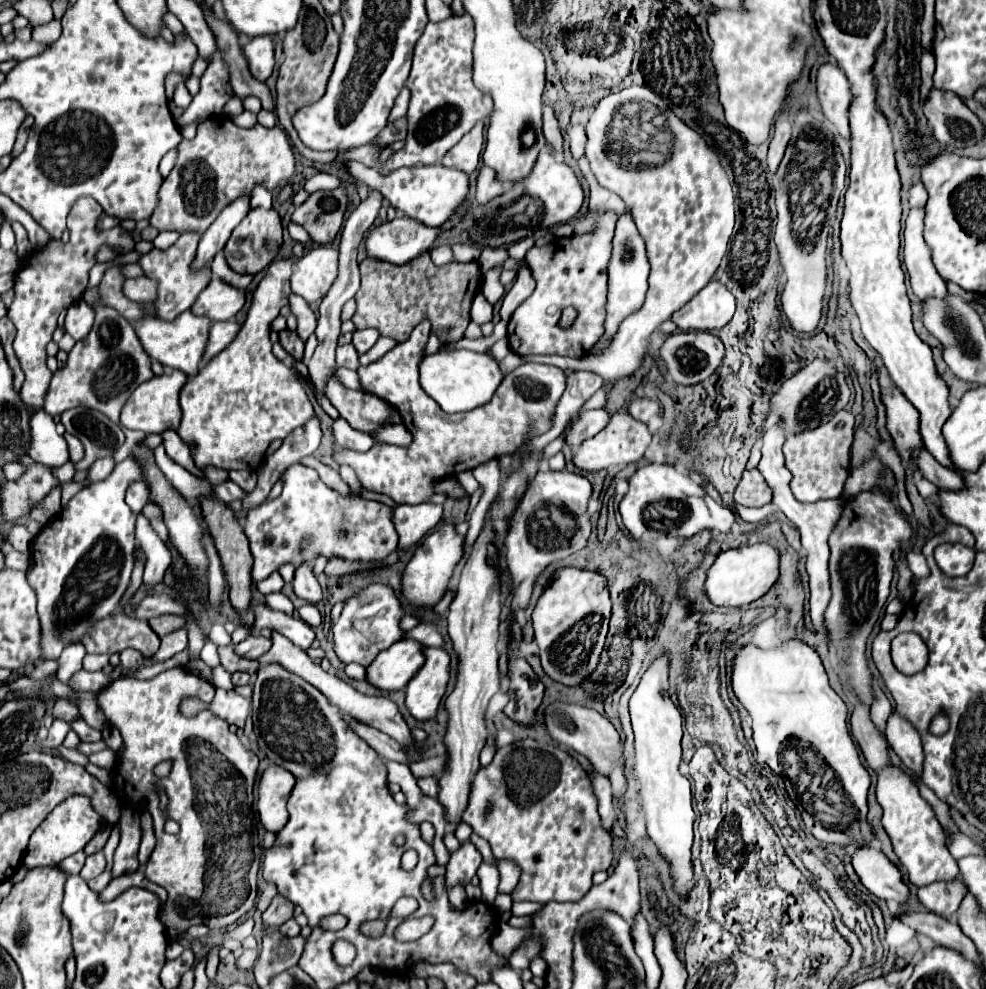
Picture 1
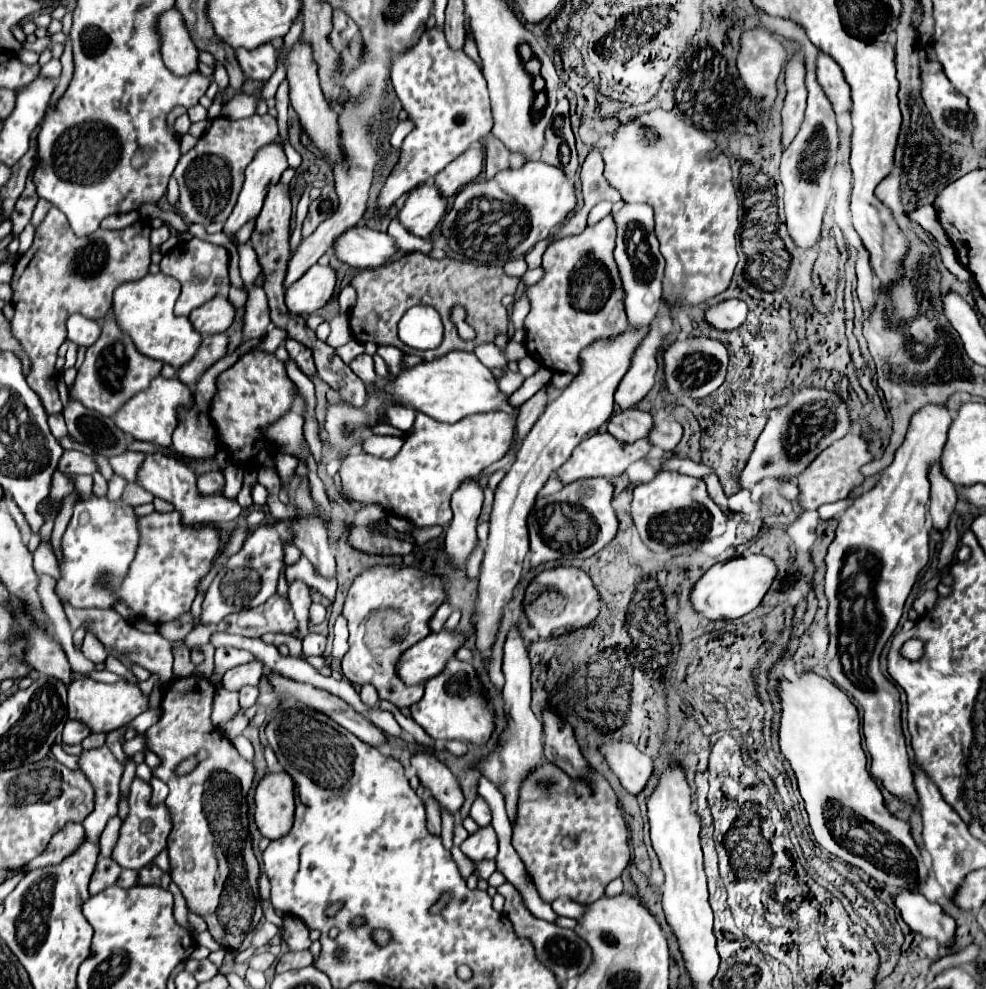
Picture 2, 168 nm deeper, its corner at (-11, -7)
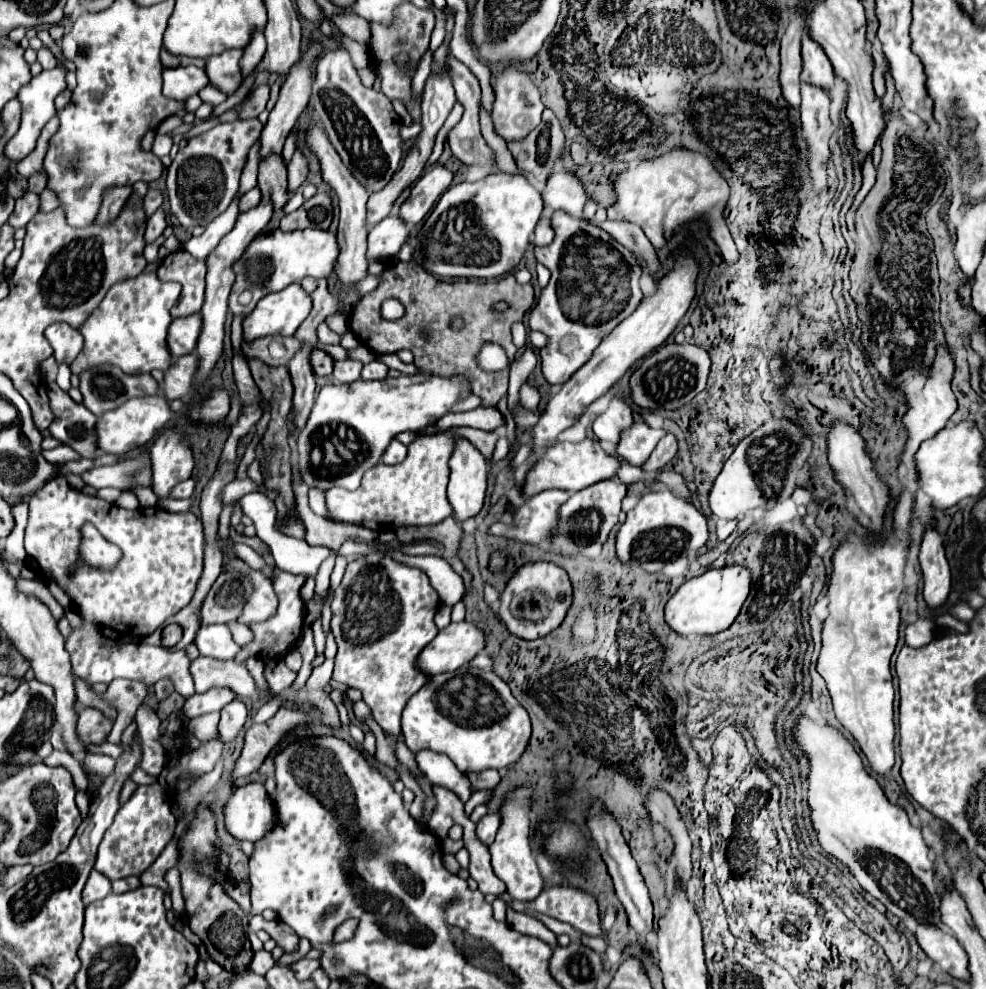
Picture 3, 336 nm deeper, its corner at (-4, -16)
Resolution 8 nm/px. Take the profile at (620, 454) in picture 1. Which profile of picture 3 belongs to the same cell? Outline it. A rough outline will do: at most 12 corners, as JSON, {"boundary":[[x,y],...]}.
{"boundary":[[598,440],[556,442],[526,472],[520,494],[578,492],[620,462]]}

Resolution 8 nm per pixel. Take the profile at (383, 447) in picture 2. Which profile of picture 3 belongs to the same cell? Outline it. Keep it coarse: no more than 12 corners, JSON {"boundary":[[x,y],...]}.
{"boundary":[[394,440],[382,456],[384,464],[398,464],[406,458],[402,442]]}

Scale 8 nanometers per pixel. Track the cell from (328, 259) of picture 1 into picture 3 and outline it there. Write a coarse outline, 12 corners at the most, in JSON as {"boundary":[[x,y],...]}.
{"boundary":[[300,284],[268,294],[242,336],[292,336],[310,314]]}

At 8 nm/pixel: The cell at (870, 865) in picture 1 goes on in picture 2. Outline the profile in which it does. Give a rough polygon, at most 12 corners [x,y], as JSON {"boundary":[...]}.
{"boundary":[[919,891],[893,895],[903,921],[951,945],[955,921]]}

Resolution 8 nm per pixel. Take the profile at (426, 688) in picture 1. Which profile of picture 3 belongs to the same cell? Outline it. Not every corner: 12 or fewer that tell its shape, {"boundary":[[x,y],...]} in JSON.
{"boundary":[[494,670],[432,676],[408,700],[412,752],[514,766],[528,712]]}

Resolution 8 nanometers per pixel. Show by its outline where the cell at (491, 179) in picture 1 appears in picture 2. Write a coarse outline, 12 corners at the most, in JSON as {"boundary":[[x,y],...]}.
{"boundary":[[499,139],[485,143],[487,179],[509,169],[509,151]]}

